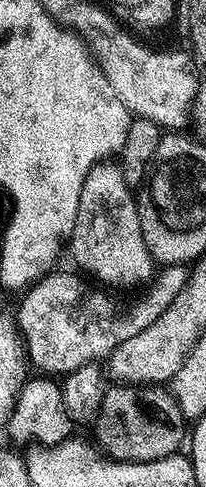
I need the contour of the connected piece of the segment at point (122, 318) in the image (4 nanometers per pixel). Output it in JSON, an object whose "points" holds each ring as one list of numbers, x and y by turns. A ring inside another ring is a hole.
{"points":[[169,263,158,272,157,287,153,288,144,299,131,303,126,307,118,303,111,294,98,286,90,287,82,274,56,269,44,275,38,283,27,288,19,303,17,316,18,332,26,348,26,357,36,372,46,373,51,377,62,377,71,371,81,369,90,363,98,364,106,360,117,349,117,345,129,341,129,337,137,337,169,305,173,305,173,297,185,289,185,281,189,274,188,264]]}

